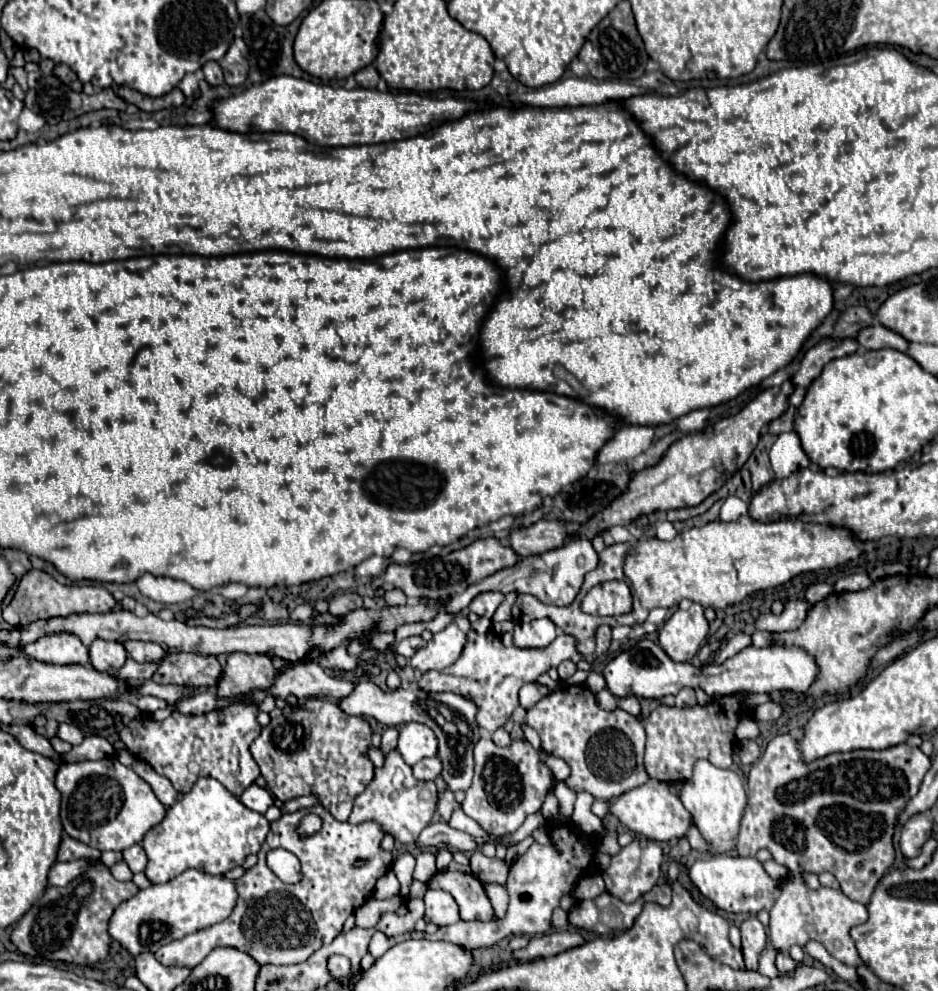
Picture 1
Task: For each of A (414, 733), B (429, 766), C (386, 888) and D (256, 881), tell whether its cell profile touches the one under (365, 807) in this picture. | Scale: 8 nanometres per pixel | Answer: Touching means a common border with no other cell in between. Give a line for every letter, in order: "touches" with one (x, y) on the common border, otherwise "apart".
A: touches (403, 758)
B: touches (419, 779)
C: apart
D: touches (368, 821)

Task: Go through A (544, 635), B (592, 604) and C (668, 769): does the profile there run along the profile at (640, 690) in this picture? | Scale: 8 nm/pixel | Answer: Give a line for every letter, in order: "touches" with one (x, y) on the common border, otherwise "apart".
A: apart
B: apart
C: touches (727, 695)

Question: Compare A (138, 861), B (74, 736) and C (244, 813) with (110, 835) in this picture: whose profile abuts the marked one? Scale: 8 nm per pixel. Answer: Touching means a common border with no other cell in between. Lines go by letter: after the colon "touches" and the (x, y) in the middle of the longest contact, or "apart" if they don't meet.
A: touches (131, 845)
B: apart
C: touches (155, 825)

